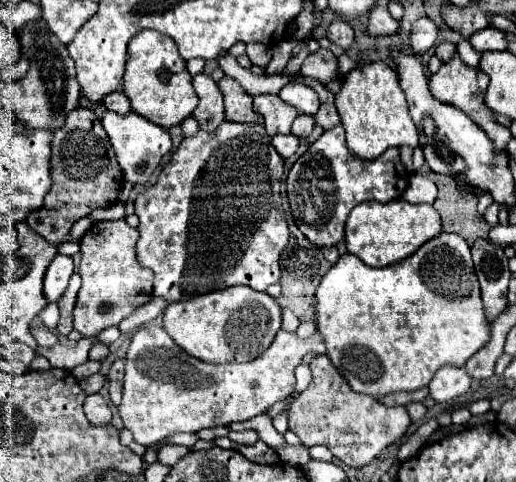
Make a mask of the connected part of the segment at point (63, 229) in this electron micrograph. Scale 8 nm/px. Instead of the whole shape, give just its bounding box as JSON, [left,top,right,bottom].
[26,107,122,241]

